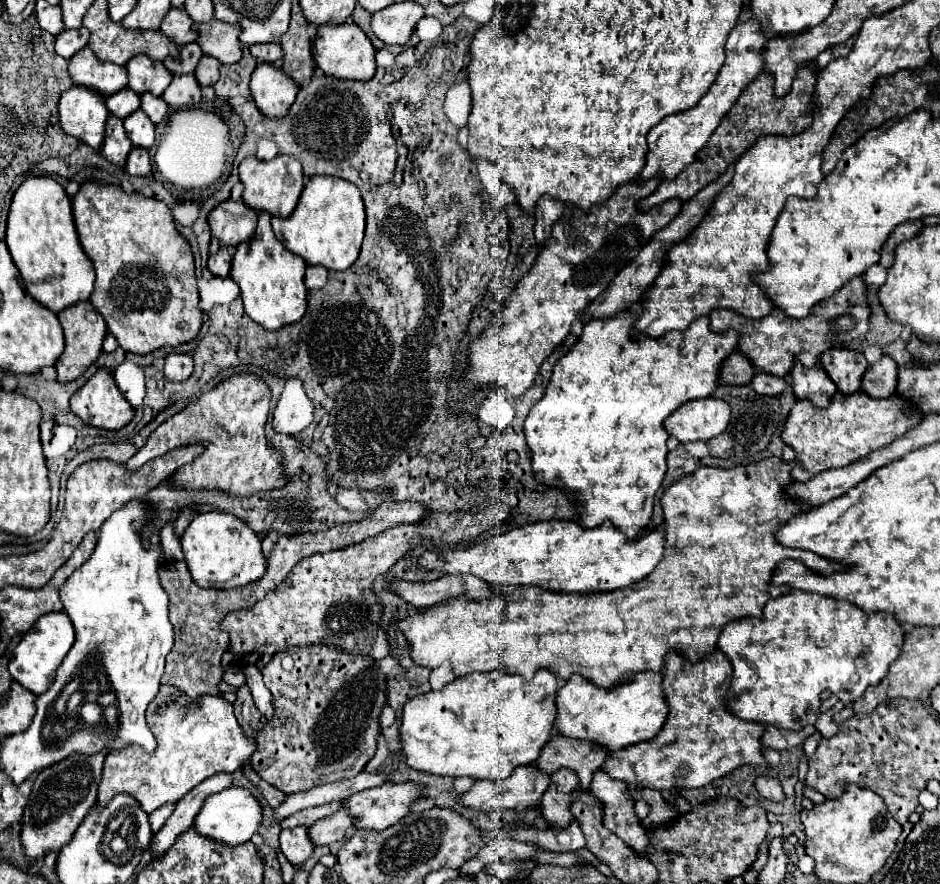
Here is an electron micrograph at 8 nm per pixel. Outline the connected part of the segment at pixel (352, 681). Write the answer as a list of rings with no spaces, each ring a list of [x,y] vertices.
[[[313,644],[309,648],[289,648],[285,652],[275,654],[267,662],[267,666],[263,668],[263,680],[265,680],[265,686],[273,694],[275,714],[273,714],[273,720],[267,722],[265,728],[257,734],[257,750],[251,756],[251,766],[273,788],[281,790],[283,794],[293,794],[293,792],[311,790],[313,786],[319,786],[319,784],[331,784],[331,782],[337,782],[337,780],[347,780],[347,778],[357,776],[365,768],[365,764],[375,756],[377,736],[379,736],[379,710],[383,708],[383,704],[387,700],[387,696],[385,696],[387,684],[385,684],[385,676],[381,674],[379,668],[373,666],[373,660],[371,658],[367,658],[367,656],[351,656],[351,654],[345,654],[345,652],[337,650],[335,646],[327,648],[327,646],[321,646],[321,644]]]

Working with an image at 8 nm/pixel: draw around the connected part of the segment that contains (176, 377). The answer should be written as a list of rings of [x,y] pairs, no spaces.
[[[169,354],[165,358],[165,378],[171,382],[185,380],[193,374],[193,358],[189,354]]]

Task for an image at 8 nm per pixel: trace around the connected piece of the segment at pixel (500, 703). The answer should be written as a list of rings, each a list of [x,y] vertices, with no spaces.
[[[537,670],[531,680],[525,680],[519,674],[497,672],[477,672],[455,678],[445,688],[421,694],[403,706],[399,736],[405,764],[413,770],[429,772],[435,776],[467,776],[495,782],[505,780],[519,766],[535,766],[541,748],[551,738],[551,728],[555,722],[555,694],[557,678],[549,670]]]

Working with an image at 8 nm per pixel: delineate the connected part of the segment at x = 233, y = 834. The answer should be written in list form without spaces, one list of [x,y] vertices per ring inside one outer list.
[[[227,788],[219,794],[209,796],[193,820],[193,830],[197,834],[221,842],[225,846],[245,844],[259,830],[259,826],[261,826],[261,806],[247,788]]]

